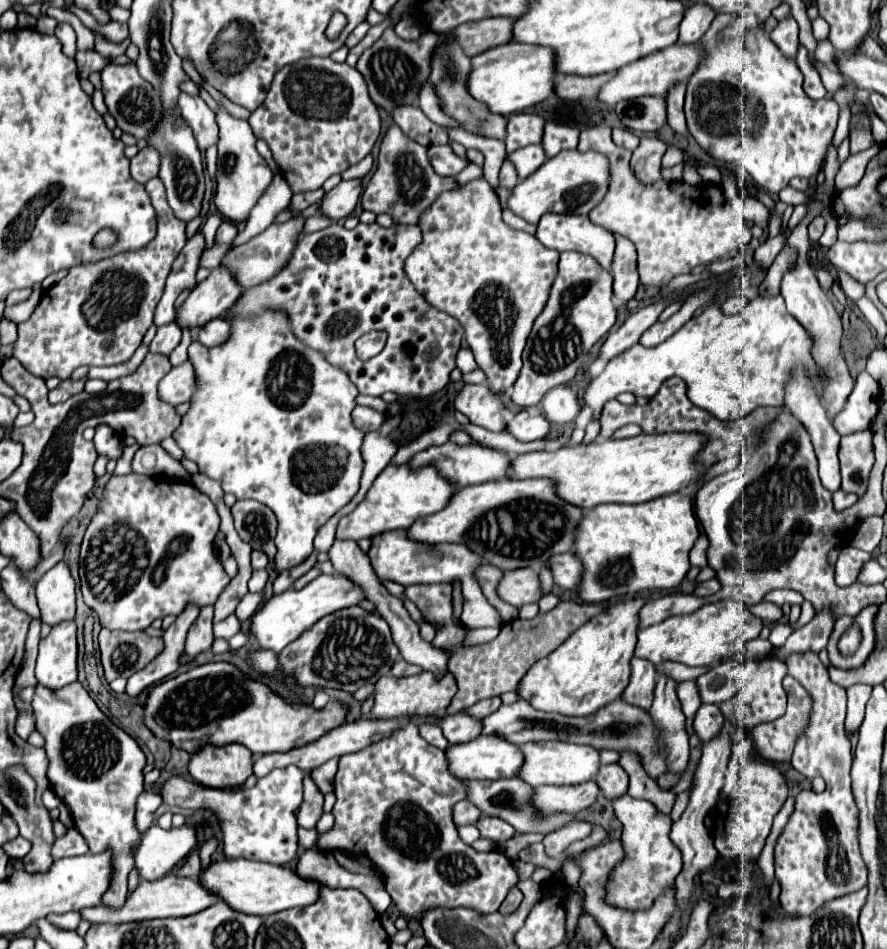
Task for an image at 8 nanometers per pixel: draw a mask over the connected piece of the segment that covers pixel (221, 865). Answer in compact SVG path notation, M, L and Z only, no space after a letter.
M224 859L210 863L206 869L202 869L198 881L202 883L204 889L208 889L208 893L214 891L214 895L226 901L226 905L230 905L234 911L246 915L260 915L260 917L292 907L310 905L312 901L318 899L318 889L320 889L316 881L300 879L296 871L290 867L258 863L248 859Z

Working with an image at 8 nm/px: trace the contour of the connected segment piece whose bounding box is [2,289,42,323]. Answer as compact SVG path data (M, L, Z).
M34 289L34 291L32 291L32 295L30 295L26 301L16 303L16 305L12 305L12 307L6 307L6 309L4 309L2 319L8 319L8 321L12 321L12 323L28 321L28 319L30 319L30 315L34 313L36 305L40 303L40 297L42 297L42 289Z

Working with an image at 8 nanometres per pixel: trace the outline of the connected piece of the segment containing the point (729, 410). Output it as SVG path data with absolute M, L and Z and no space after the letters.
M780 295L756 297L734 317L724 315L716 305L708 305L698 317L690 319L658 347L648 349L634 345L612 359L606 369L590 381L584 401L592 409L592 419L600 419L604 403L614 399L618 393L628 391L636 397L642 395L650 399L662 381L676 375L686 381L688 395L694 405L722 421L742 419L756 407L780 407L784 399L786 373L796 365L806 365L810 369L810 377L820 393L810 345L810 333L798 325L790 313L786 313L784 299Z

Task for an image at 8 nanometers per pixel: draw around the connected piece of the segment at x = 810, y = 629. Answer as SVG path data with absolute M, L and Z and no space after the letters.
M828 609L822 611L822 613L816 613L810 623L796 629L788 637L784 647L774 648L770 658L778 658L784 661L794 651L814 651L814 653L818 653L826 647L828 637L832 633L832 627L834 627L834 615Z

